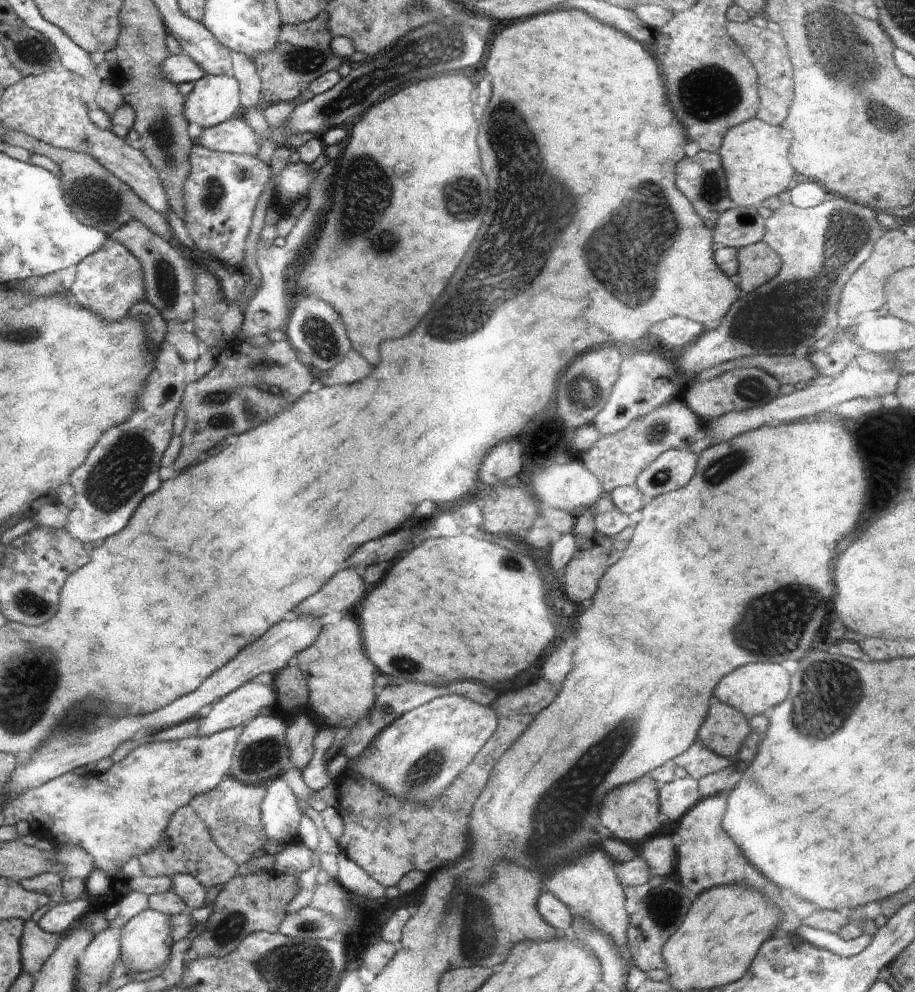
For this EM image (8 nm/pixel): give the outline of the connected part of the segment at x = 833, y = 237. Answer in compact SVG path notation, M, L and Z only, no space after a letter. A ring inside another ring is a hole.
M834 196L814 208L800 210L792 204L782 206L772 216L765 219L764 242L781 258L779 271L756 290L756 310L754 310L754 292L744 294L740 302L736 300L728 314L722 320L722 326L714 330L712 340L710 332L698 342L692 343L678 357L676 370L677 384L694 383L700 372L724 364L728 360L748 357L755 353L776 352L792 354L808 352L816 340L826 334L836 332L836 272L840 266L838 296L852 276L852 272L870 256L874 242L882 236L884 228L878 228L876 214L870 206L862 206L854 200ZM832 304L832 312L824 312ZM824 316L824 322L822 322ZM810 322L810 324L806 324Z

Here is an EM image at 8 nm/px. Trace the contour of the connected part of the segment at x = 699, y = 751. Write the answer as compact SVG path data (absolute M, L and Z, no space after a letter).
M696 740L686 752L682 752L680 756L674 758L674 762L684 768L694 780L710 774L710 772L716 772L716 770L722 770L726 766L730 766L734 762L734 758L722 758L718 754L714 754L706 744L702 744L700 740Z

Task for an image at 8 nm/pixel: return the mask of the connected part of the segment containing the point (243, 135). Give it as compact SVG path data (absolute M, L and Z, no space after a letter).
M239 115L232 117L216 126L204 129L200 138L196 140L203 147L222 152L238 152L256 156L262 148L262 136L256 134L245 119Z

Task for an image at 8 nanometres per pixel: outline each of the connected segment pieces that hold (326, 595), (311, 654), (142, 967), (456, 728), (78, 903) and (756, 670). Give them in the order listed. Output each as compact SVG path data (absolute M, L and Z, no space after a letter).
M342 570L332 576L332 580L320 590L320 594L312 594L304 602L300 602L294 612L296 616L316 616L320 619L329 611L345 614L358 608L360 601L368 590L366 584L354 570Z
M344 615L334 624L325 624L320 629L316 642L294 656L298 660L298 668L308 680L312 710L318 716L322 712L320 718L330 726L354 724L360 716L366 716L374 702L372 688L376 680L376 668L364 654L360 630L356 615Z
M152 909L132 917L121 928L121 959L129 966L132 971L148 972L162 965L171 953L173 938L169 925L169 918L163 912L153 911Z
M458 694L442 696L394 720L378 736L372 752L350 760L348 766L402 800L432 800L444 792L444 788L466 768L466 764L470 764L494 730L496 714L493 708L480 706Z
M91 898L86 900L74 899L65 903L54 905L47 913L44 913L38 924L47 933L66 933L77 919L90 910L101 898Z
M758 662L758 664L748 664L742 668L736 668L728 676L724 676L714 690L714 696L720 702L738 708L746 716L756 716L756 714L764 714L768 708L774 708L776 704L780 704L788 696L788 692L790 692L788 672L780 664Z

